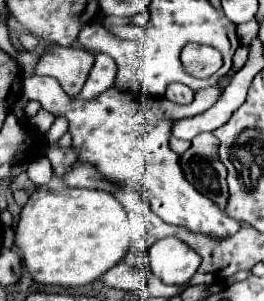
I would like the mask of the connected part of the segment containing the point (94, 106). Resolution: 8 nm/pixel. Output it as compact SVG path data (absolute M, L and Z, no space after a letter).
M38 75L24 79L22 93L28 100L38 101L52 115L68 119L68 133L72 135L80 163L94 165L112 183L134 185L162 221L214 237L228 237L240 229L236 219L230 219L216 203L190 187L180 169L180 155L170 149L174 119L186 119L212 107L222 93L220 83L198 91L190 105L176 105L166 97L140 97L138 93L118 91L114 87L90 101L80 101L66 95L56 79Z

